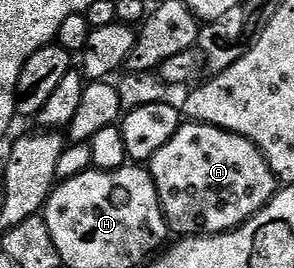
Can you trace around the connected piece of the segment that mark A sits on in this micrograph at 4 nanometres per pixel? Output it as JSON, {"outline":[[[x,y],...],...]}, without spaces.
{"outline":[[[181,124],[180,130],[152,156],[150,172],[169,230],[173,234],[180,233],[176,235],[181,238],[229,233],[262,211],[262,207],[269,205],[278,192],[278,178],[258,147],[242,135],[213,125]]]}

